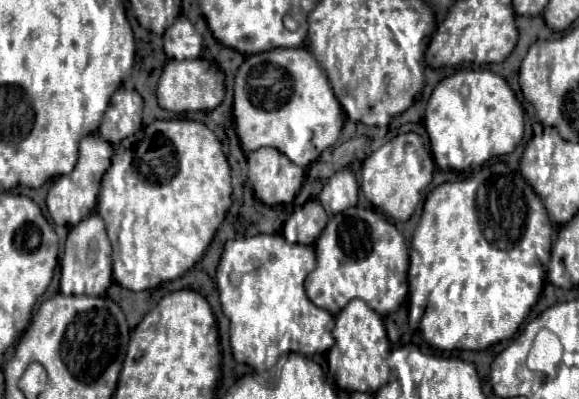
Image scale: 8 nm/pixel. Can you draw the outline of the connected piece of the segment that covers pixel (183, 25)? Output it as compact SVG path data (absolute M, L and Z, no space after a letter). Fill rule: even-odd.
M179 17L163 35L163 49L169 59L195 59L199 57L203 37L197 33L187 17Z

